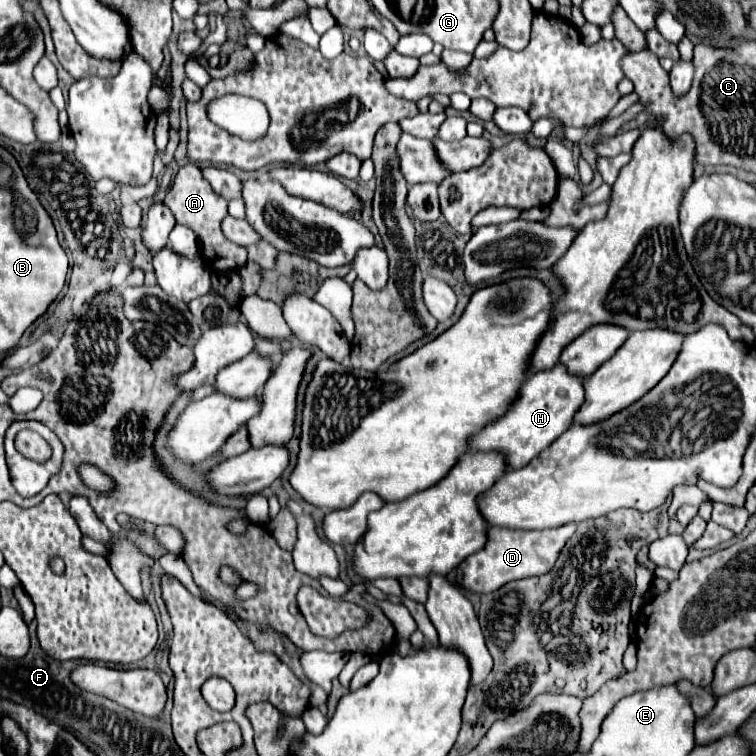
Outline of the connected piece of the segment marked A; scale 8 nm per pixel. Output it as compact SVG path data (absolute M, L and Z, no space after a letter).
M187 163L179 169L171 189L165 195L163 201L171 213L175 215L179 225L189 227L201 241L201 257L205 261L215 261L215 263L207 263L207 267L215 273L229 273L235 269L241 269L247 263L247 249L239 247L235 243L231 243L223 231L221 231L221 221L227 217L227 201L223 197L219 197L211 185L205 181L205 177L201 175L201 169L193 163Z

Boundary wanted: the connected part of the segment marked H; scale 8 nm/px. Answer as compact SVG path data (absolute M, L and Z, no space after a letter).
M557 363L553 369L529 375L523 383L519 399L509 407L507 415L471 437L469 445L479 451L503 451L513 469L523 467L571 427L573 415L583 401L583 377L569 373L563 363Z

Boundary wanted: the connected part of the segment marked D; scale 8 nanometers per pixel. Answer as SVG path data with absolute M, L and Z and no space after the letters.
M567 523L555 529L543 529L543 531L523 531L523 529L507 529L507 527L491 527L489 529L489 541L487 545L469 555L463 565L459 565L459 579L461 585L469 591L495 591L503 587L509 581L525 579L525 577L535 577L549 573L565 547L567 539L575 533L577 525Z

